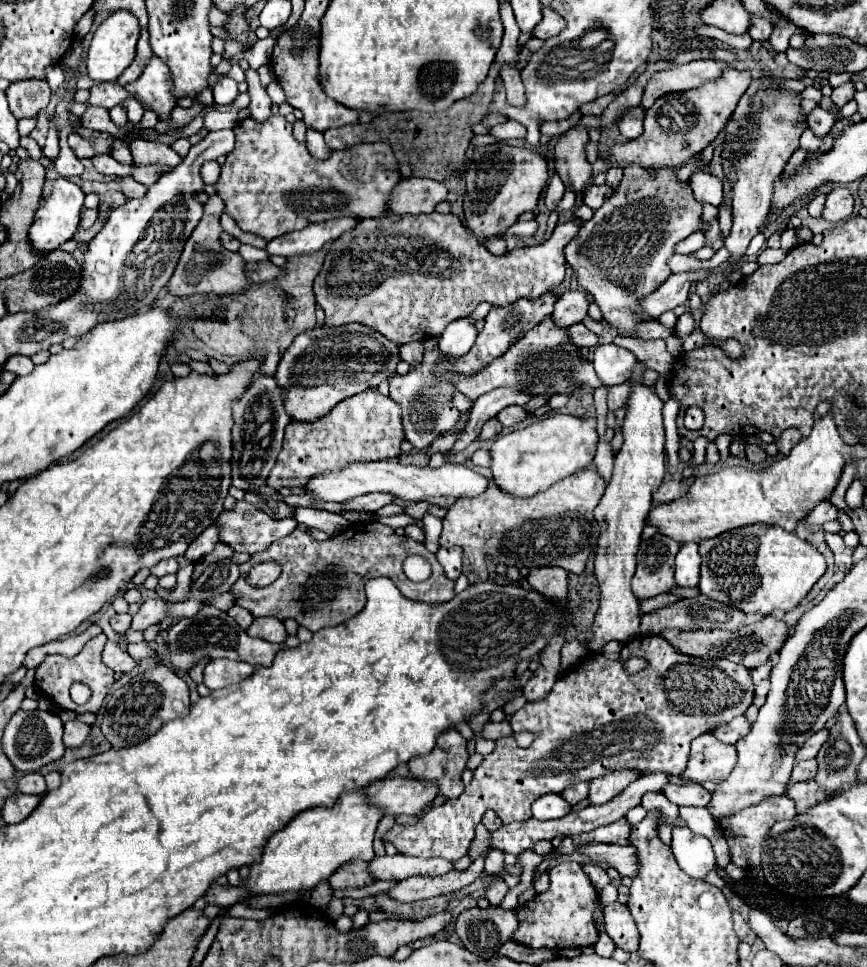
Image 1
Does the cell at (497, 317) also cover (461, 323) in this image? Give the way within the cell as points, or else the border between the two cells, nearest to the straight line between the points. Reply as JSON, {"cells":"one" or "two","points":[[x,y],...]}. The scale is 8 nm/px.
{"cells":"two","points":[[447,357],[460,357],[467,354],[474,345],[479,333]]}

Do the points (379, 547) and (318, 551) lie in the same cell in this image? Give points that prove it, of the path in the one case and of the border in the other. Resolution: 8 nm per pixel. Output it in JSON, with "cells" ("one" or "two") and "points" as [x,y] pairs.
{"cells":"one","points":[[349,545]]}

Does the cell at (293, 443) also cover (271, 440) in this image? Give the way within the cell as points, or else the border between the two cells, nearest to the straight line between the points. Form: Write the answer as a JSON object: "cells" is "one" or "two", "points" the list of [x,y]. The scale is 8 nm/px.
{"cells":"two","points":[[267,484],[266,480],[272,468],[276,465],[277,457],[283,446],[285,429],[288,427],[288,424],[291,424],[291,421]]}

